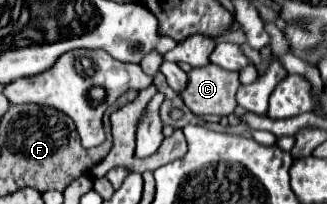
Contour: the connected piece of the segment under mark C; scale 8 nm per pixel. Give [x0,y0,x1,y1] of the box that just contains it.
[179,65,239,115]

